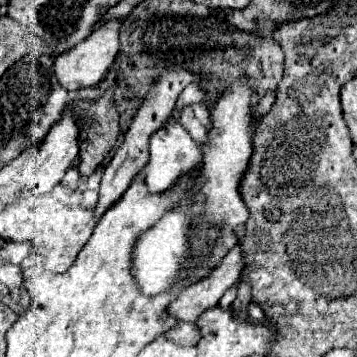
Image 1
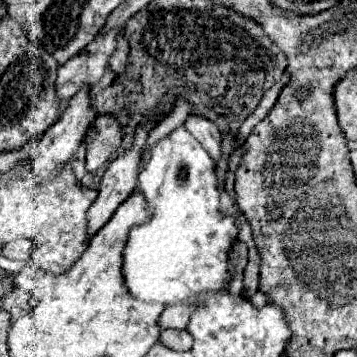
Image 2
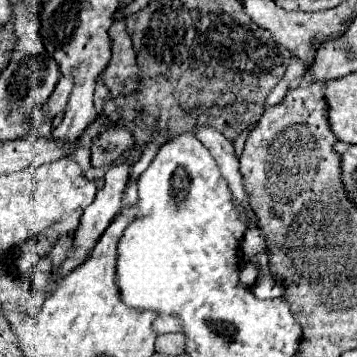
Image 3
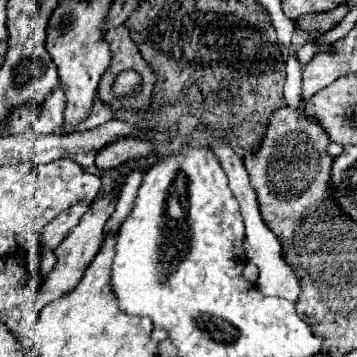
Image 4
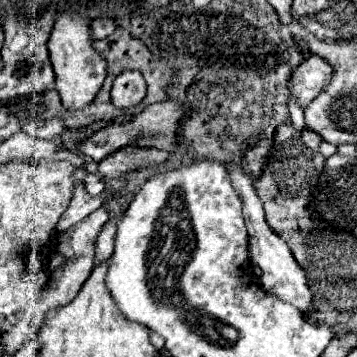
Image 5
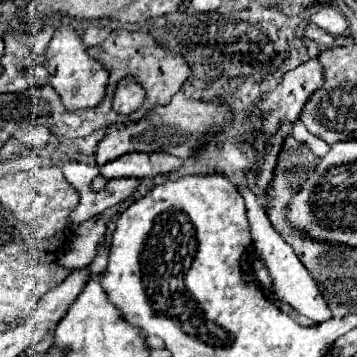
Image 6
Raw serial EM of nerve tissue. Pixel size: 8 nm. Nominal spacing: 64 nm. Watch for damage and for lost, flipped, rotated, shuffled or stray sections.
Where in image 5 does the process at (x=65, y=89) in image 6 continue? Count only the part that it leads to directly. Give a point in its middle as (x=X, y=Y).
(x=80, y=71)

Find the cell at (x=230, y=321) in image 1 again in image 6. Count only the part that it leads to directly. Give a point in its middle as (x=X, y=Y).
(x=179, y=268)

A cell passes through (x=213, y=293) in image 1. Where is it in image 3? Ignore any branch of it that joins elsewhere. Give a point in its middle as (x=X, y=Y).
(x=169, y=324)

